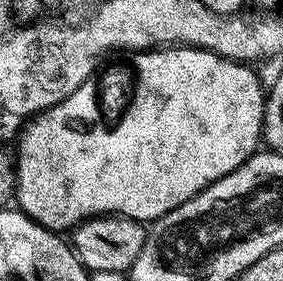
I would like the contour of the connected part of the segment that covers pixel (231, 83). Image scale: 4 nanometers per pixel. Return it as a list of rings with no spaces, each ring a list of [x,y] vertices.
[[[171,45],[142,51],[142,59],[138,59],[138,99],[134,99],[134,107],[130,107],[130,115],[126,115],[126,123],[122,123],[122,127],[118,127],[118,131],[106,131],[106,127],[102,127],[102,123],[98,123],[98,111],[94,111],[94,87],[86,87],[81,83],[76,89],[76,93],[64,97],[64,101],[52,105],[47,111],[38,112],[27,122],[30,124],[23,129],[22,136],[18,139],[18,147],[16,146],[17,206],[29,219],[35,219],[41,227],[47,227],[49,231],[55,233],[69,232],[85,219],[94,219],[97,215],[123,215],[125,219],[139,221],[153,221],[162,215],[167,215],[172,209],[184,205],[184,201],[196,197],[220,177],[224,177],[235,171],[240,165],[244,165],[244,161],[248,161],[251,155],[259,150],[267,92],[264,90],[264,83],[262,87],[254,70],[253,66],[238,63],[235,59],[226,59],[223,55],[217,55],[199,47]]]

